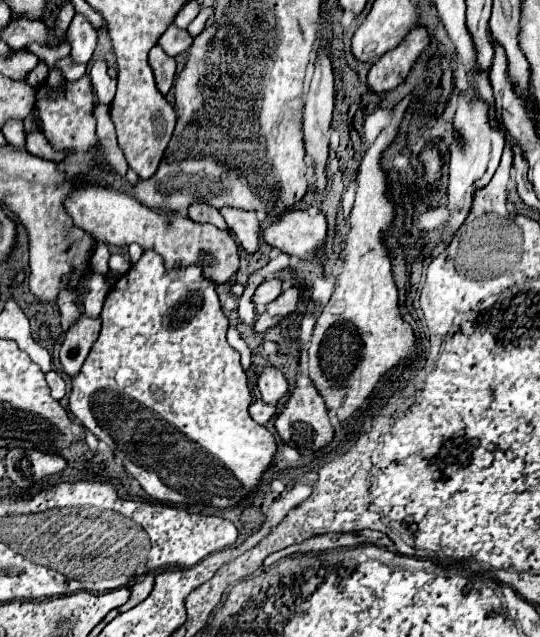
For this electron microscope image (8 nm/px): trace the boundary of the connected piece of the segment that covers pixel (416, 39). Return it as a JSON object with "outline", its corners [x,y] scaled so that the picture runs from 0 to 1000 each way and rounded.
{"outline":[[[781,41],[763,44],[756,57],[737,69],[737,75],[715,82],[689,100],[681,113],[681,141],[704,151],[741,135],[770,91],[793,69],[796,69],[793,47]]]}

